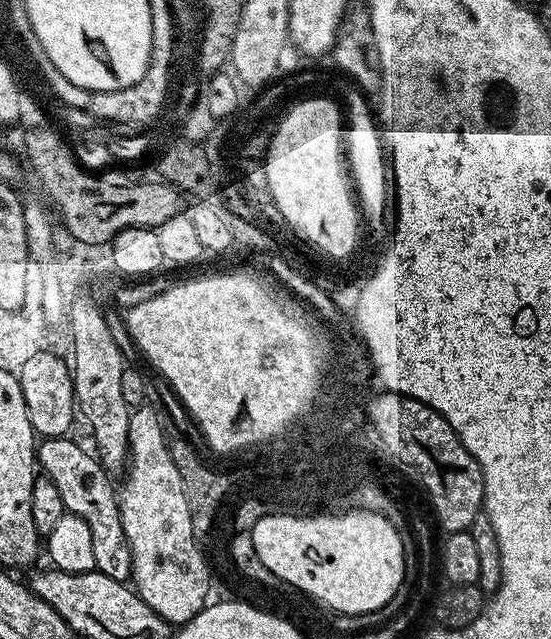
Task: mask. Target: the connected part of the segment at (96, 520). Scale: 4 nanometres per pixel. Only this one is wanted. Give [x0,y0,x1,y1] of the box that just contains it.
[37,437,133,583]

